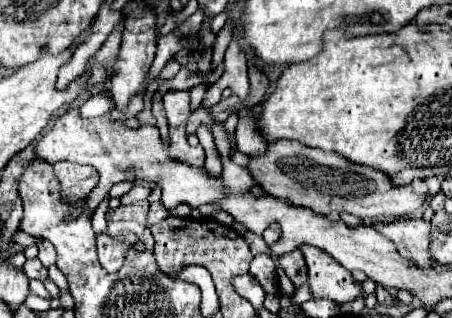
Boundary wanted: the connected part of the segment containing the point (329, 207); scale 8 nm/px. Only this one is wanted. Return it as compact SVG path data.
M284 138L270 142L268 150L262 156L252 158L246 168L252 174L254 184L274 198L288 200L294 206L310 206L312 210L318 210L318 214L348 212L362 218L362 222L370 222L378 216L412 214L428 196L432 196L430 192L416 194L412 184L394 186L386 172L354 164L342 154L308 148Z

